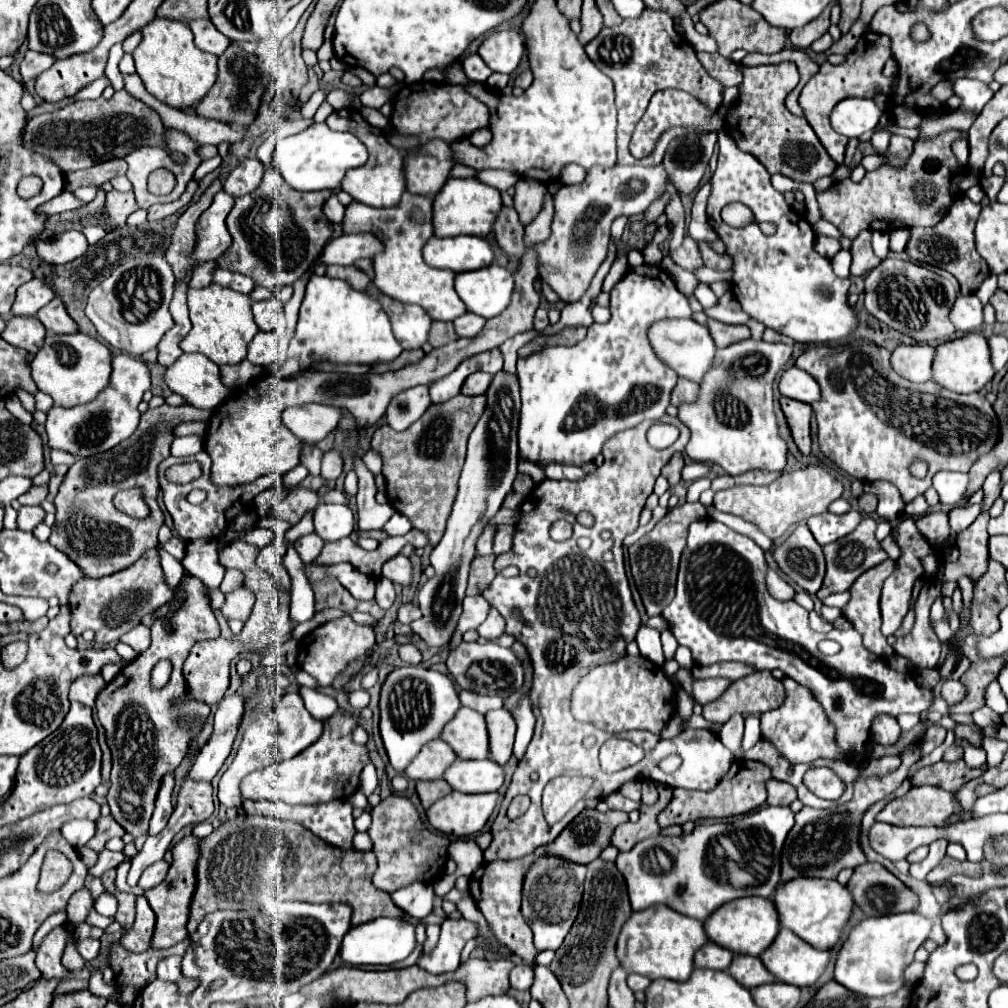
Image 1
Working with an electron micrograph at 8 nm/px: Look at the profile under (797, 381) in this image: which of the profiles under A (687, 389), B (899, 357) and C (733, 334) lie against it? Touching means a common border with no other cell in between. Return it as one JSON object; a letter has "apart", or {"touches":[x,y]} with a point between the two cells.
{"A":"apart","B":"apart","C":"apart"}

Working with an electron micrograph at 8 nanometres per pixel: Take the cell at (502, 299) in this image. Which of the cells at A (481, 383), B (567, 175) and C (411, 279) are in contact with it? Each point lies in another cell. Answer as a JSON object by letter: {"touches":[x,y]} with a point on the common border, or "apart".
{"A":"apart","B":"apart","C":{"touches":[459,295]}}

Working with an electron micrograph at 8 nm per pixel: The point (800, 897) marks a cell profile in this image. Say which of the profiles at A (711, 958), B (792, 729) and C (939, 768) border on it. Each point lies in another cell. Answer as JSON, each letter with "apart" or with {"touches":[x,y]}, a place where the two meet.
{"A":"apart","B":"apart","C":"apart"}

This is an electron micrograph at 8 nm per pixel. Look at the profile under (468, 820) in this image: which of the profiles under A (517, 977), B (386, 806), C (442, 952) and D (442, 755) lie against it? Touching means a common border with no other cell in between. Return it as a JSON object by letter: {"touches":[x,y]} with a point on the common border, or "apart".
{"A":"apart","B":{"touches":[440,832]},"C":"apart","D":"apart"}

